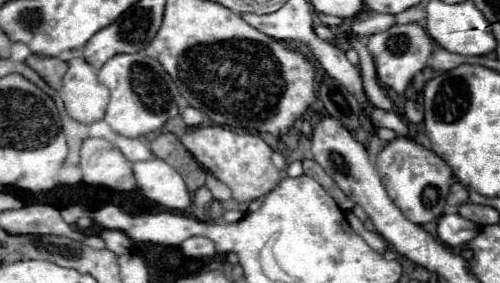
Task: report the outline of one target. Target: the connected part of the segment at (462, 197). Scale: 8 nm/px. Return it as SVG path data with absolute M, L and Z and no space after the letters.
M453 183L451 191L449 191L449 197L447 197L447 203L449 205L463 205L463 203L467 203L467 189L461 183Z

